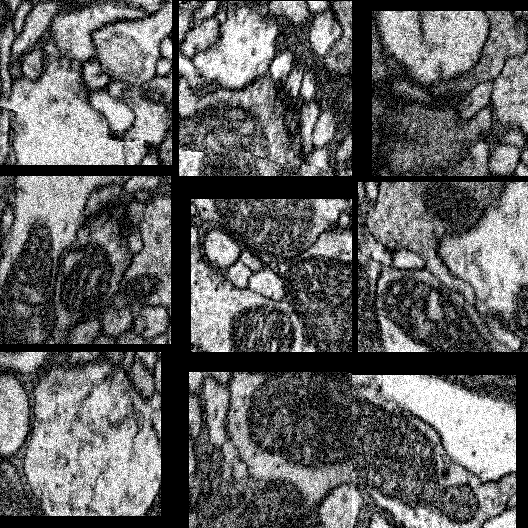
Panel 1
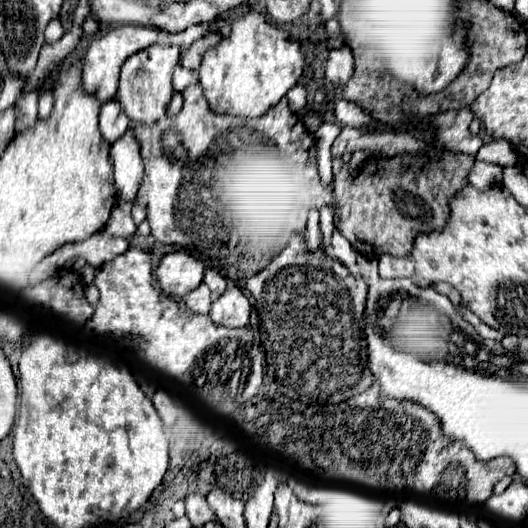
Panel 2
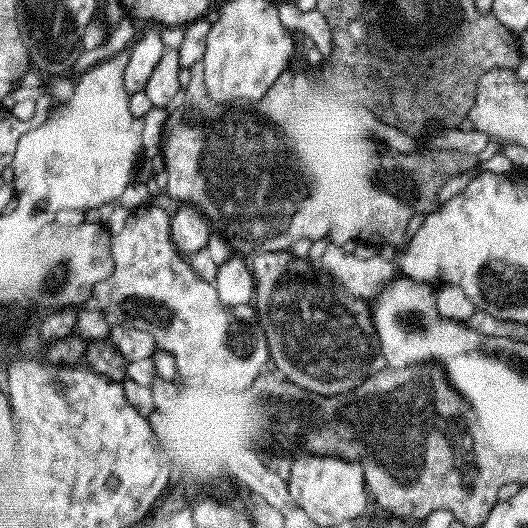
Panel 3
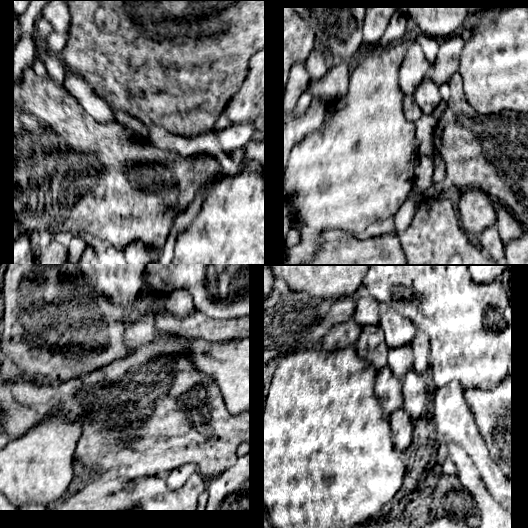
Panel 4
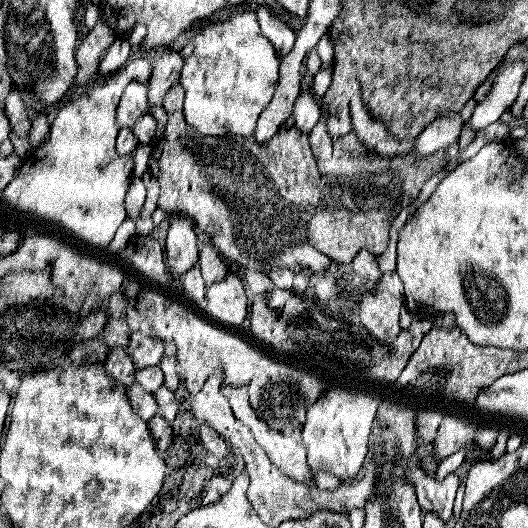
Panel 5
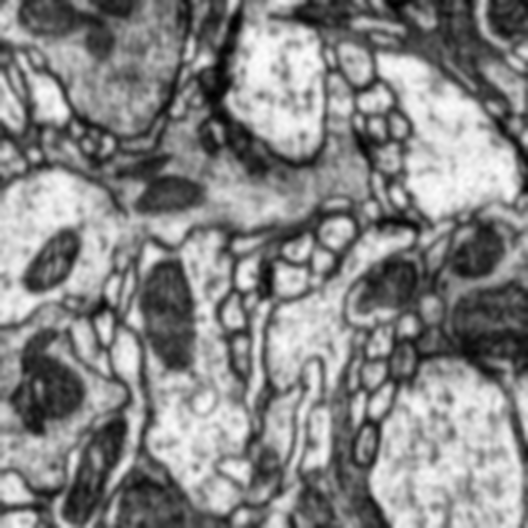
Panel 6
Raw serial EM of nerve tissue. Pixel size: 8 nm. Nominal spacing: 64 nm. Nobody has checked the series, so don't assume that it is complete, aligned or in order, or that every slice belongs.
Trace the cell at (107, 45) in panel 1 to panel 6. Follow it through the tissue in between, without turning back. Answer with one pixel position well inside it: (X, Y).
(376, 128)

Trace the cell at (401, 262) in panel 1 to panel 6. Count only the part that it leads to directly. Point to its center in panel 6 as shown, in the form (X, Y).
(39, 244)

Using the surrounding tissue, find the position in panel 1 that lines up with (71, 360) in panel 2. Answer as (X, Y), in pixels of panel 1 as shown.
(81, 382)

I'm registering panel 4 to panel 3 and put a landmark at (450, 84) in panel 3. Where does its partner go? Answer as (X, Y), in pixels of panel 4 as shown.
(212, 72)

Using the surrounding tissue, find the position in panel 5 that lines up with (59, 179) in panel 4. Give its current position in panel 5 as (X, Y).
(270, 229)

